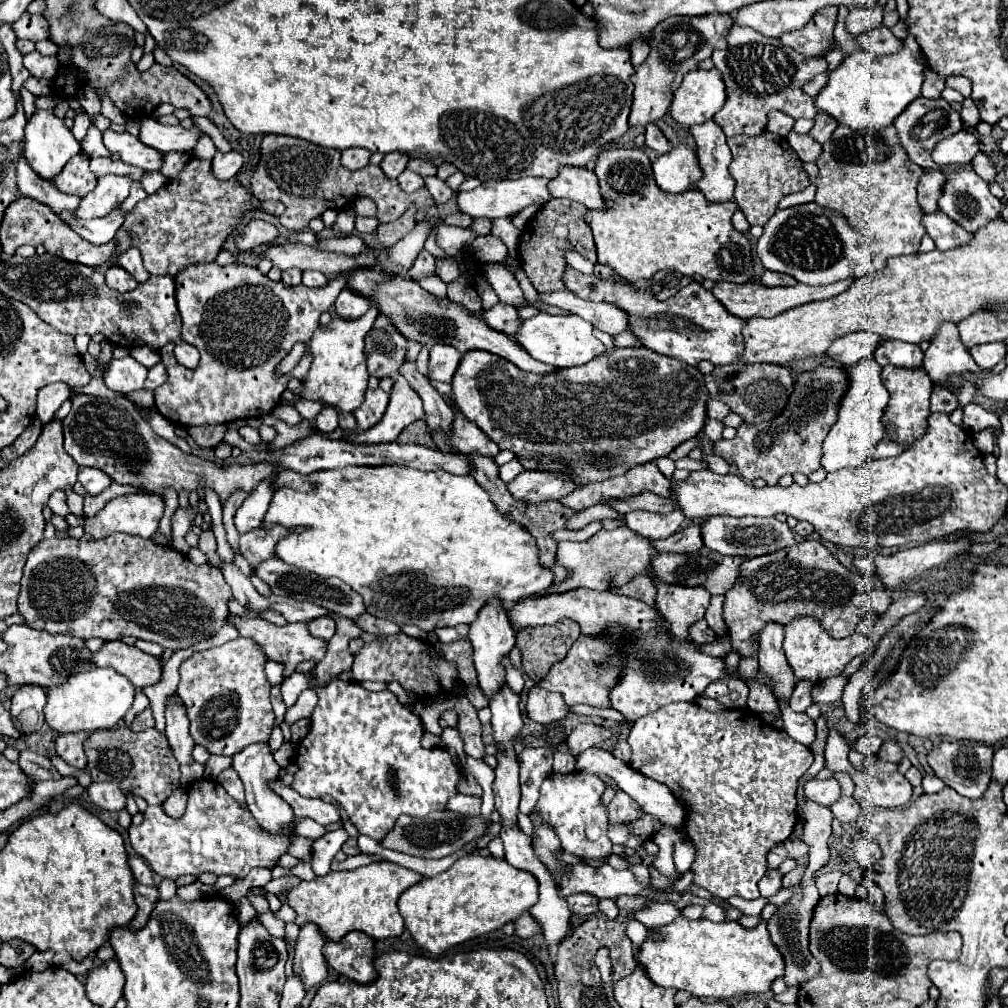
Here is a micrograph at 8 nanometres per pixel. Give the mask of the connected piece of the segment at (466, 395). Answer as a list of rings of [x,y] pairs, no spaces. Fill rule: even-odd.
[[[644,347],[606,349],[602,357],[596,357],[582,367],[556,369],[550,375],[532,375],[498,355],[468,351],[454,375],[452,395],[454,403],[458,401],[462,415],[476,423],[500,449],[514,451],[524,469],[556,471],[568,475],[578,485],[604,481],[626,473],[634,465],[666,457],[674,447],[698,435],[706,421],[708,399],[704,377],[696,367]],[[556,375],[560,377],[560,403],[550,403],[556,389],[556,383],[552,383]]]

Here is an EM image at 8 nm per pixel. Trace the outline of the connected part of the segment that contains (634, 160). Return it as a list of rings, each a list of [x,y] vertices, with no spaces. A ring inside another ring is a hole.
[[[606,149],[594,161],[594,173],[602,189],[606,209],[588,211],[586,221],[598,251],[598,263],[610,265],[628,283],[650,279],[656,271],[676,269],[686,277],[700,275],[710,281],[746,283],[752,281],[752,247],[744,233],[732,227],[731,218],[738,205],[710,203],[706,197],[688,189],[682,195],[668,195],[658,189],[650,159],[636,149]]]

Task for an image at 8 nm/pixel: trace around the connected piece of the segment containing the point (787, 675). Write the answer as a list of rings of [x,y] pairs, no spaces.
[[[774,621],[766,623],[758,639],[758,659],[760,669],[774,681],[774,693],[778,693],[778,697],[784,697],[788,701],[794,689],[794,675],[790,673],[792,669],[786,663],[782,651],[782,637],[784,637],[782,625]]]

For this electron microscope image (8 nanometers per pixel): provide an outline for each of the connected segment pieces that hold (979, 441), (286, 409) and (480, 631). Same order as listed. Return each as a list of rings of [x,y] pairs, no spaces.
[[[982,429],[982,431],[978,431],[978,433],[974,433],[974,445],[978,445],[978,449],[984,453],[984,455],[988,455],[988,453],[992,453],[992,449],[994,449],[994,433],[992,433],[992,429]]]
[[[278,405],[278,407],[274,409],[274,415],[276,415],[276,417],[280,417],[282,421],[286,421],[288,425],[296,425],[296,423],[300,423],[300,421],[302,421],[300,413],[298,413],[292,405]]]
[[[486,601],[486,607],[478,611],[476,621],[470,623],[468,639],[474,649],[474,667],[478,671],[478,683],[484,689],[484,693],[492,697],[502,687],[502,681],[506,679],[506,671],[500,665],[500,659],[506,653],[510,653],[516,643],[516,631],[510,625],[510,619],[506,617],[506,607],[502,605],[502,601]]]

